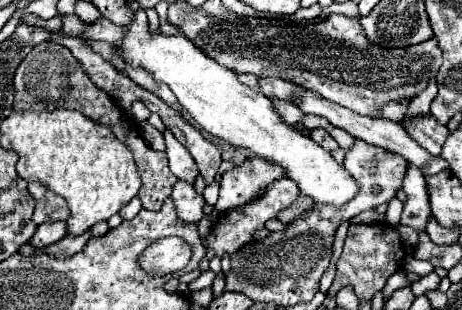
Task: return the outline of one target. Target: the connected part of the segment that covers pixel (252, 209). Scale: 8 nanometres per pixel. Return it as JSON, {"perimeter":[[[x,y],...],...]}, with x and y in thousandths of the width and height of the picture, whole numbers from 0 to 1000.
{"perimeter":[[[606,574],[606,581],[593,581],[589,594],[580,594],[571,606],[567,626],[558,626],[554,639],[545,639],[541,652],[506,671],[506,677],[489,677],[472,697],[468,723],[455,735],[455,755],[446,761],[446,781],[450,781],[450,800],[463,806],[463,819],[472,832],[481,832],[485,819],[502,826],[506,813],[515,813],[528,787],[545,781],[550,774],[550,748],[554,742],[571,742],[576,716],[580,710],[597,710],[602,684],[623,671],[641,639],[645,639],[645,606],[641,594],[628,581],[628,574]]]}

